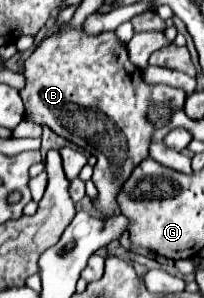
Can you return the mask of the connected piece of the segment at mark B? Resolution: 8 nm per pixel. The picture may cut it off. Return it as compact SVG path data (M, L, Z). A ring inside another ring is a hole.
M81 28L65 30L63 34L55 34L43 40L25 60L25 76L27 76L27 86L19 92L27 112L25 116L37 124L47 124L55 134L61 134L63 138L89 150L97 158L97 164L93 166L93 182L97 188L97 198L93 200L93 208L103 218L121 214L117 204L119 190L123 182L127 182L135 166L139 166L143 160L149 158L151 136L157 130L157 126L151 126L151 122L147 122L147 110L155 106L155 102L171 102L171 106L175 106L171 114L175 114L177 110L183 108L187 94L171 86L145 84L141 80L141 70L129 62L125 46L115 38L113 32L103 32L99 36L85 36Z

